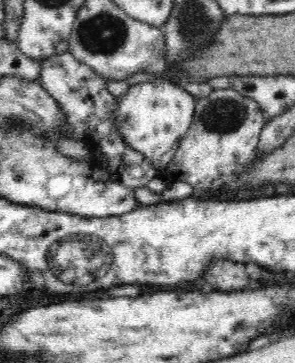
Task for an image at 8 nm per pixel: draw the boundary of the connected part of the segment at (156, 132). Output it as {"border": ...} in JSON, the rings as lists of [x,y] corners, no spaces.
{"border":[[[148,81],[134,85],[124,97],[118,97],[116,121],[120,136],[126,144],[136,150],[158,170],[166,170],[171,163],[182,138],[187,134],[193,121],[196,98],[176,81]]]}

